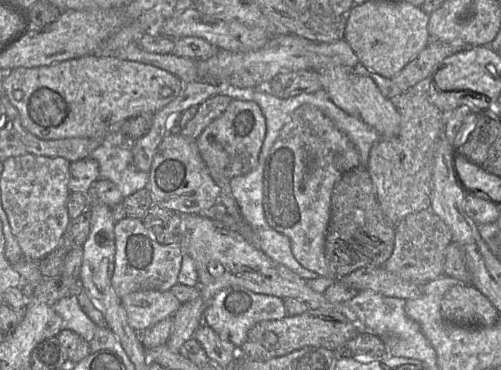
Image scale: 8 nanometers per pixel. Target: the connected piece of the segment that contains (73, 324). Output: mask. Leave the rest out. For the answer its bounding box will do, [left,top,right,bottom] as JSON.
[52,293,98,342]

